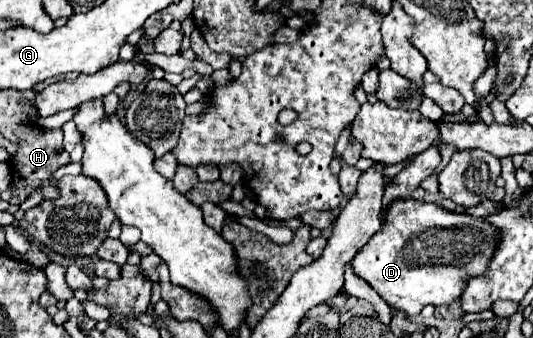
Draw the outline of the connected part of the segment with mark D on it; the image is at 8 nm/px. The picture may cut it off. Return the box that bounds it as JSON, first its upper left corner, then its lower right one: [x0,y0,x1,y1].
[352,200,496,316]

